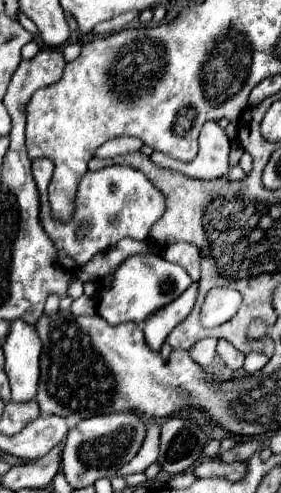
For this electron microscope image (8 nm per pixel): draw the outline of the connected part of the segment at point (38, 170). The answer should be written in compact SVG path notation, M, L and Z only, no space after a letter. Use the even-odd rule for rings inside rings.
M46 157L32 161L32 175L38 185L40 196L40 221L44 231L50 235L58 249L58 261L64 269L76 271L76 267L82 267L86 261L90 261L96 253L116 245L116 241L130 237L136 241L144 241L148 237L150 227L162 217L164 213L164 195L158 193L158 189L148 181L148 177L132 167L120 167L112 165L100 171L86 171L80 179L76 192L74 214L70 223L58 223L51 217L50 201L48 201L48 185L54 173L54 163ZM80 221L90 223L90 231L84 239L76 239L76 229Z

